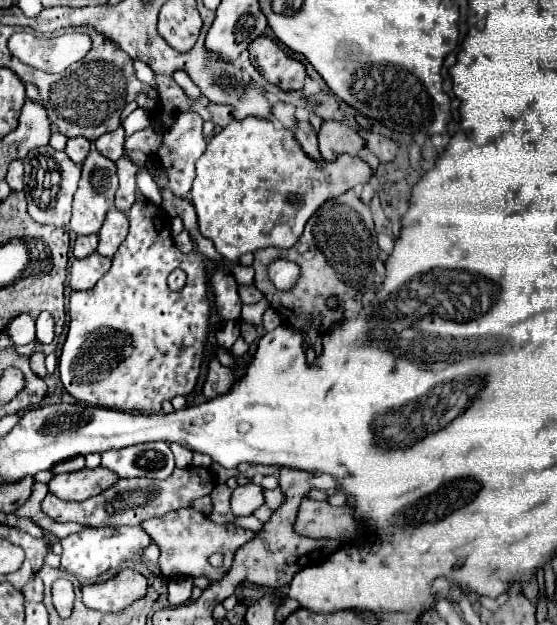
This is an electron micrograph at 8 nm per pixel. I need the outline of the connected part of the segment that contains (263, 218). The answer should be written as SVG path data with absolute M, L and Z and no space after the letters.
M249 116L245 120L233 120L227 128L211 138L205 154L197 160L197 178L191 188L191 202L197 210L199 232L215 244L215 250L229 262L239 262L247 252L259 248L291 248L307 224L307 220L329 198L337 198L349 188L361 188L371 176L371 168L349 154L337 156L333 162L313 162L297 144L289 128L279 128L271 120Z

